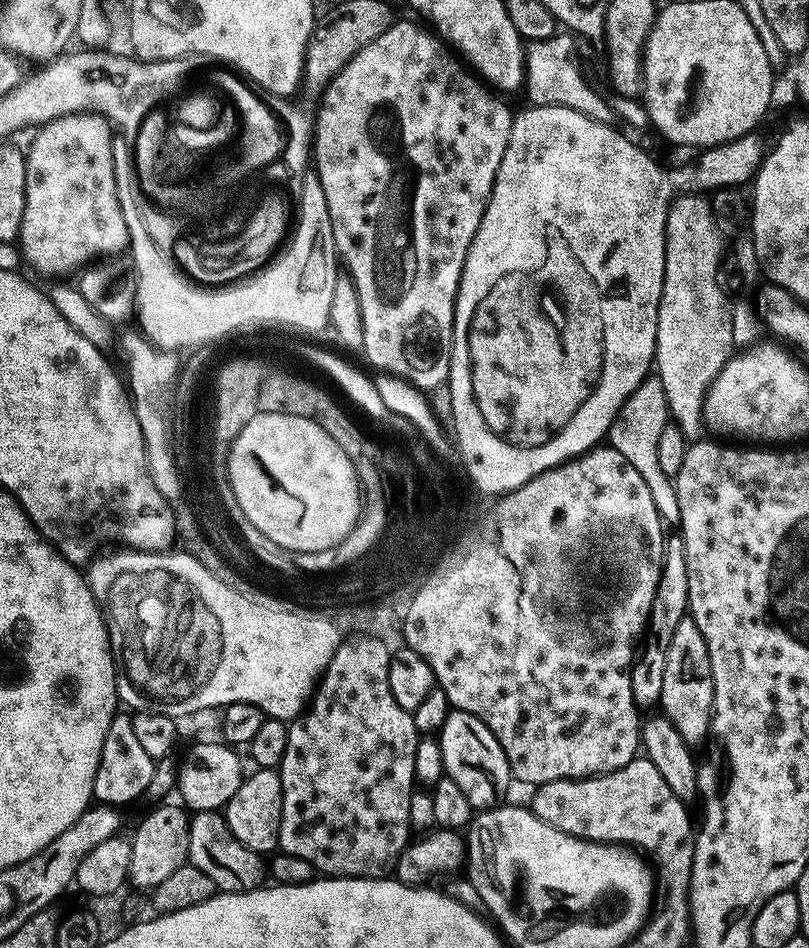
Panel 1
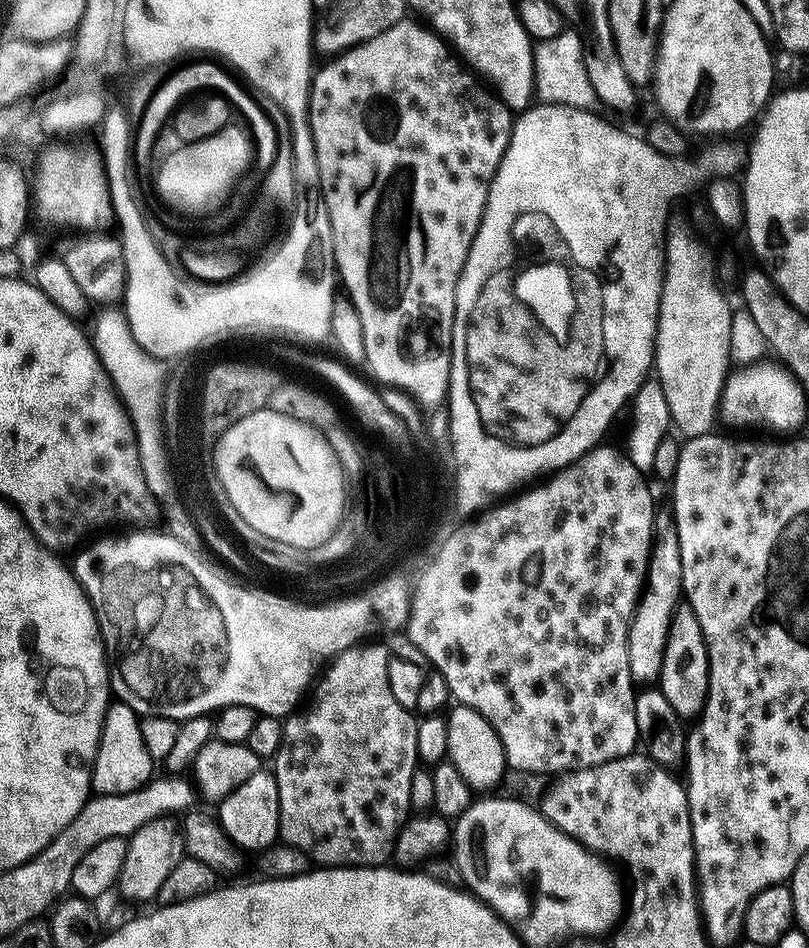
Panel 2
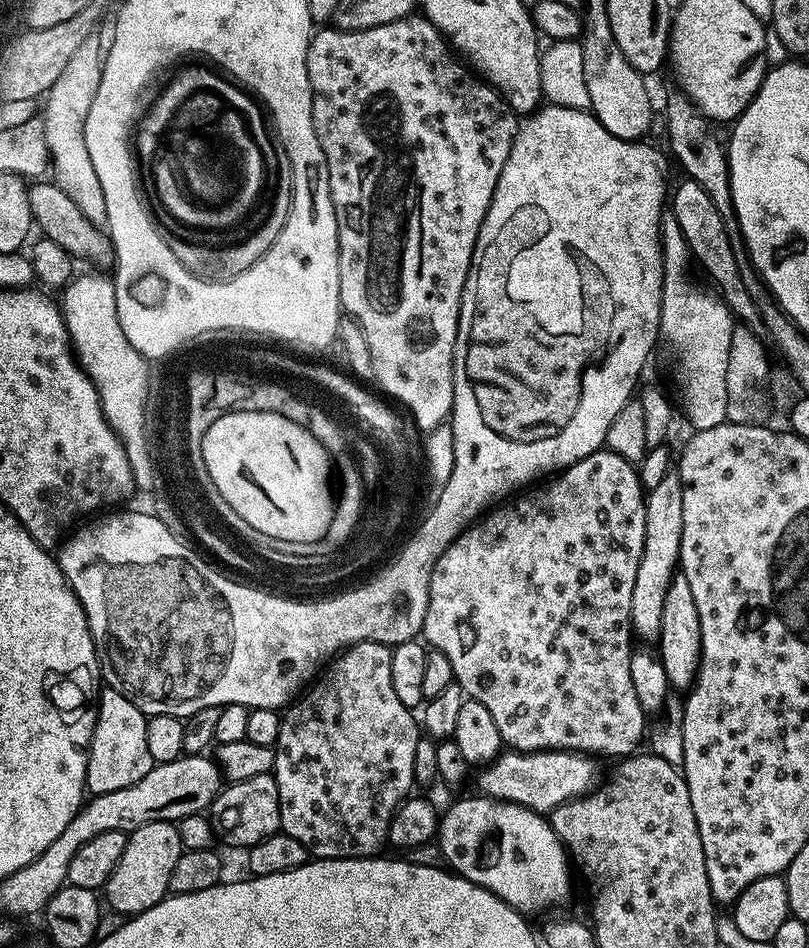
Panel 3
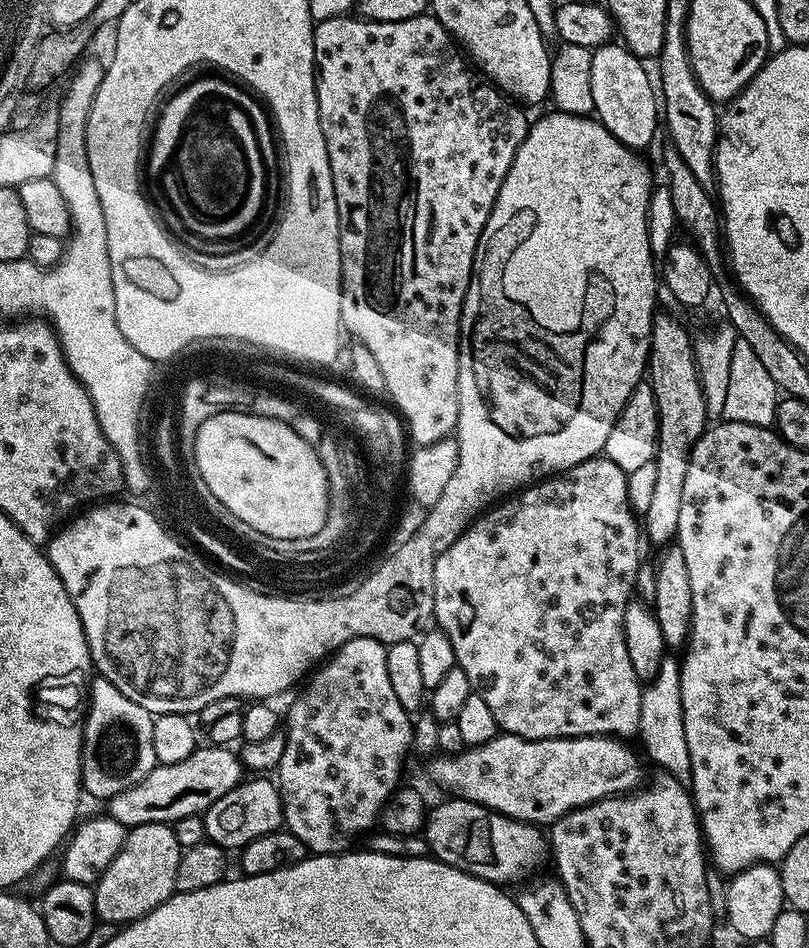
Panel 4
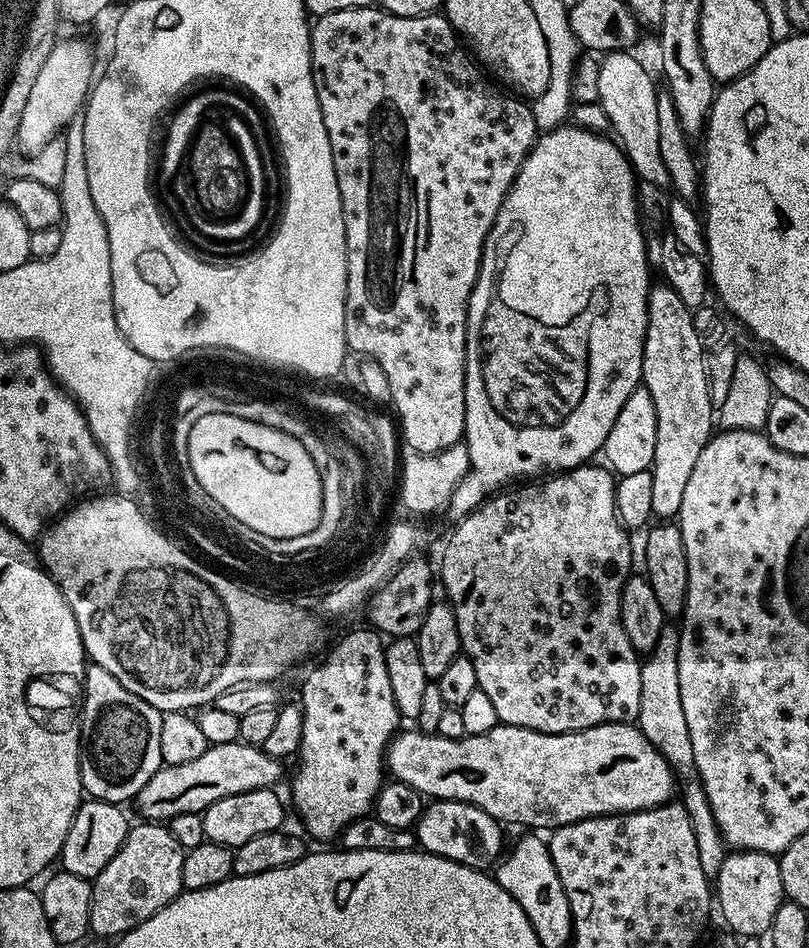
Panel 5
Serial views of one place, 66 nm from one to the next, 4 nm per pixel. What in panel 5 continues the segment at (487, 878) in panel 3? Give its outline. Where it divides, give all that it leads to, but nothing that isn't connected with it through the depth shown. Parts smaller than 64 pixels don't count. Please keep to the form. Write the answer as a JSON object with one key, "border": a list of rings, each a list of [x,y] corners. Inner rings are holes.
{"border":[[[432,800],[421,812],[414,831],[423,851],[481,870],[491,869],[506,848],[505,829],[500,821],[486,814],[486,810],[461,800]]]}

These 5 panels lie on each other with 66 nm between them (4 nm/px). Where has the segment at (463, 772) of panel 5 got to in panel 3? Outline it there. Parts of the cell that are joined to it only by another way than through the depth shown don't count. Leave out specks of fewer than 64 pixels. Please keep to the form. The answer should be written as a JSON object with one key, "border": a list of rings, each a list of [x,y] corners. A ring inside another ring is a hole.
{"border":[[[504,750],[496,759],[479,769],[479,791],[493,800],[503,800],[505,804],[517,804],[531,812],[547,814],[562,802],[592,791],[597,783],[595,762],[597,763],[591,755],[583,752]]]}

